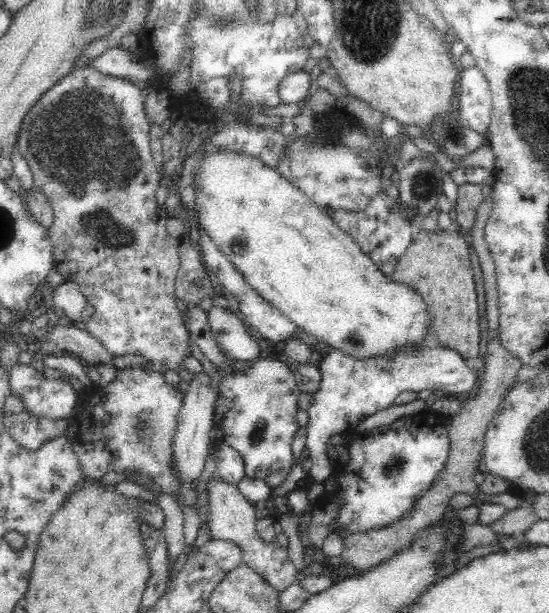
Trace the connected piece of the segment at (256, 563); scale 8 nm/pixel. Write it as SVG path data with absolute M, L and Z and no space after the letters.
M213 474L207 483L209 493L208 523L210 535L213 540L234 542L241 548L243 563L254 569L260 577L278 592L282 592L290 586L298 577L298 569L290 561L288 551L280 548L276 543L264 543L255 530L257 519L254 514L254 506L245 500L236 485L230 485L222 481L218 475Z

